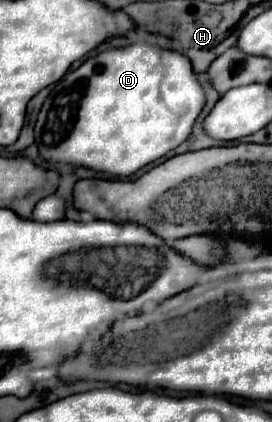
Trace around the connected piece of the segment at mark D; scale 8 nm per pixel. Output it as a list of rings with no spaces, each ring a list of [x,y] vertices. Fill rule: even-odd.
[[[130,44],[92,56],[80,68],[68,72],[46,98],[34,126],[34,138],[40,158],[46,162],[84,166],[112,176],[132,176],[182,144],[190,136],[202,106],[204,90],[186,56],[154,44]]]

